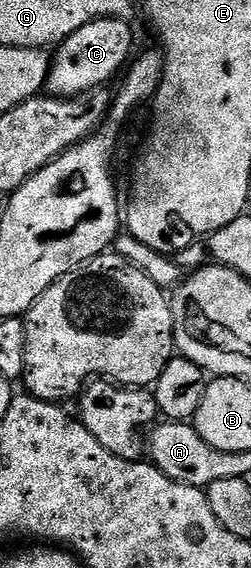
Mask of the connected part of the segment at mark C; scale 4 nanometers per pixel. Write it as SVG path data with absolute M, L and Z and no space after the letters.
M105 17L96 19L80 27L80 31L68 35L68 39L64 39L62 44L53 50L50 59L50 74L46 80L49 96L69 99L109 86L109 81L114 76L117 78L127 68L135 52L134 33L130 30L130 24L129 20L121 17Z

